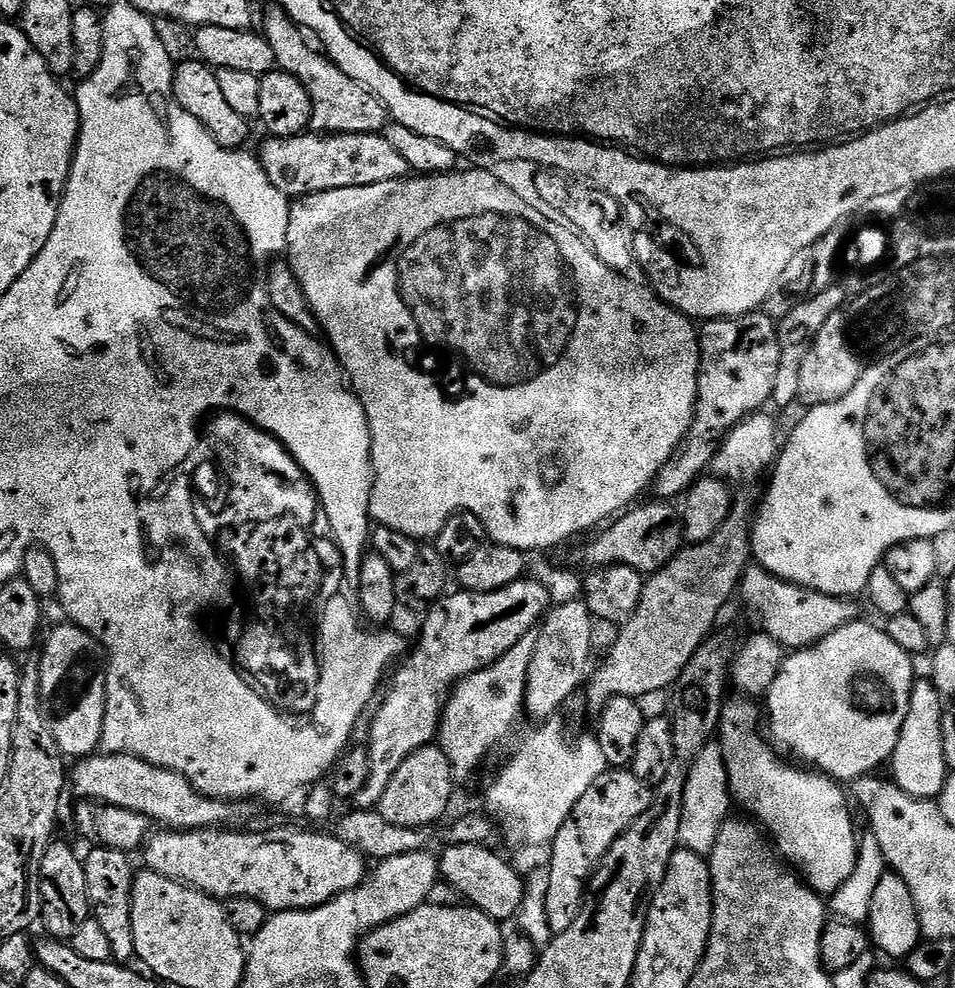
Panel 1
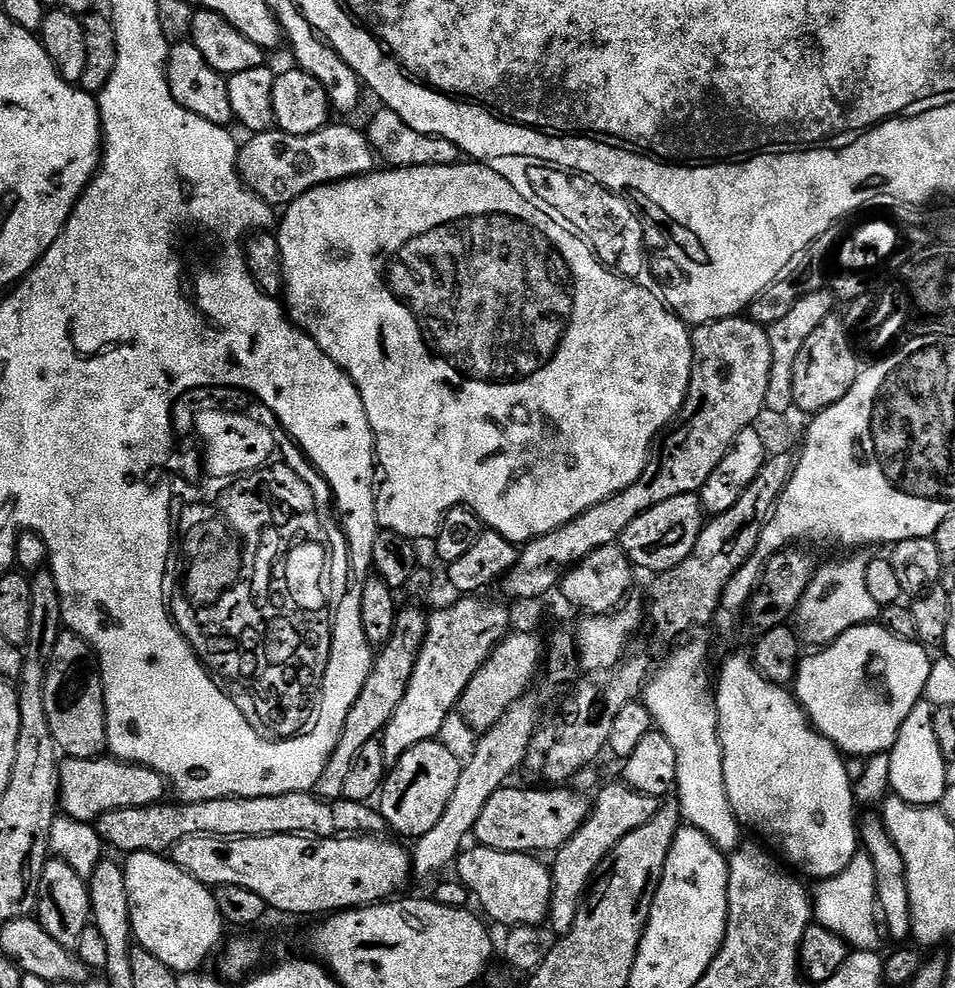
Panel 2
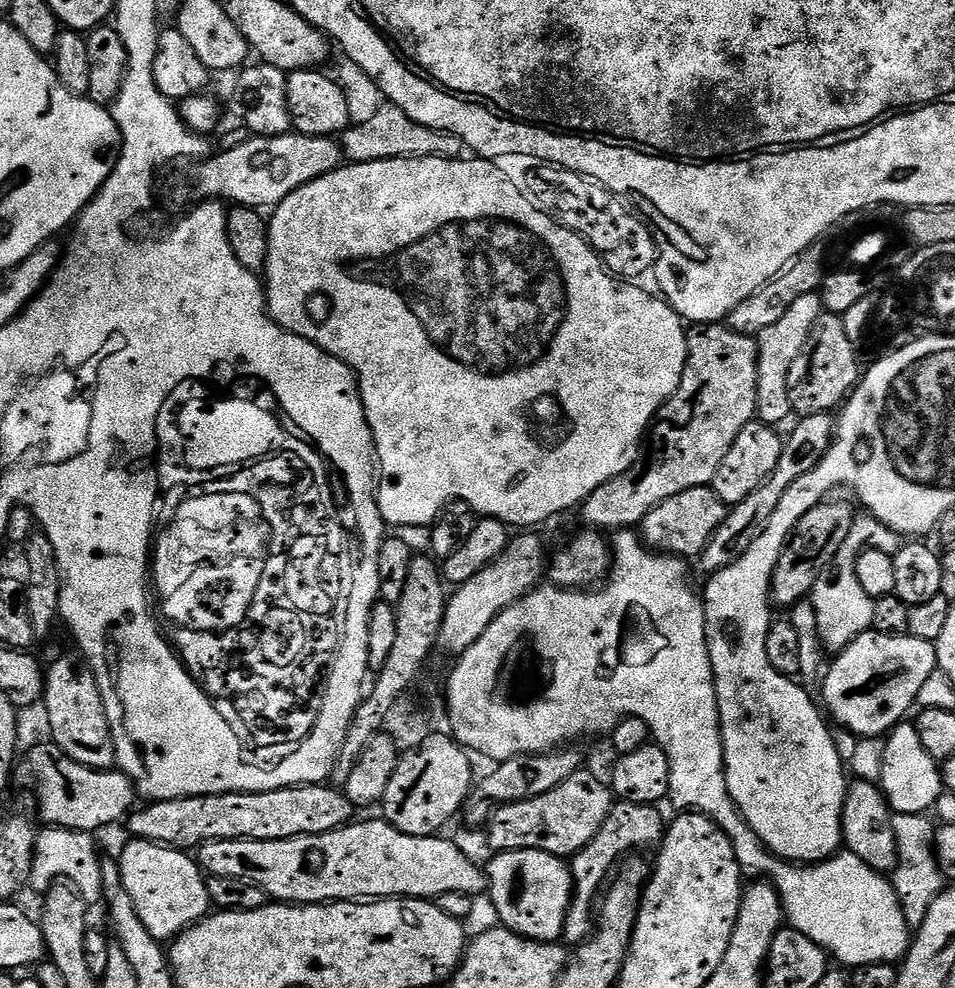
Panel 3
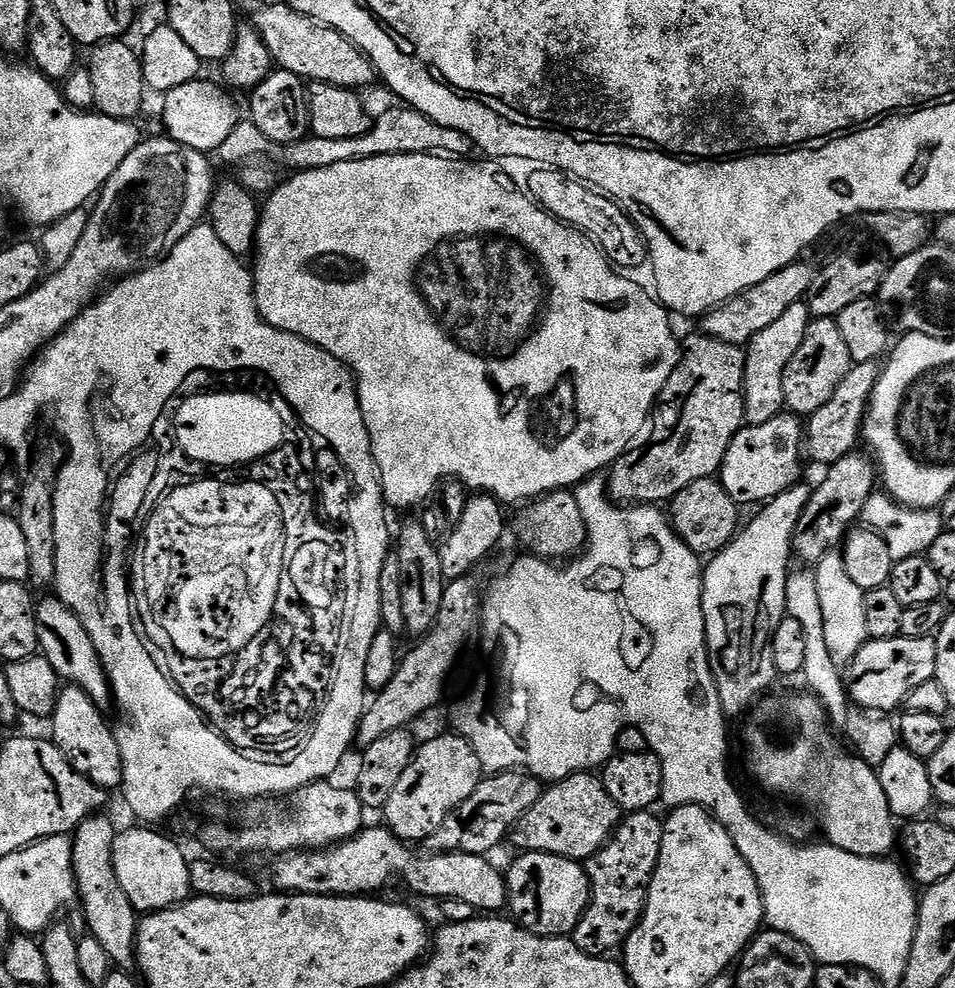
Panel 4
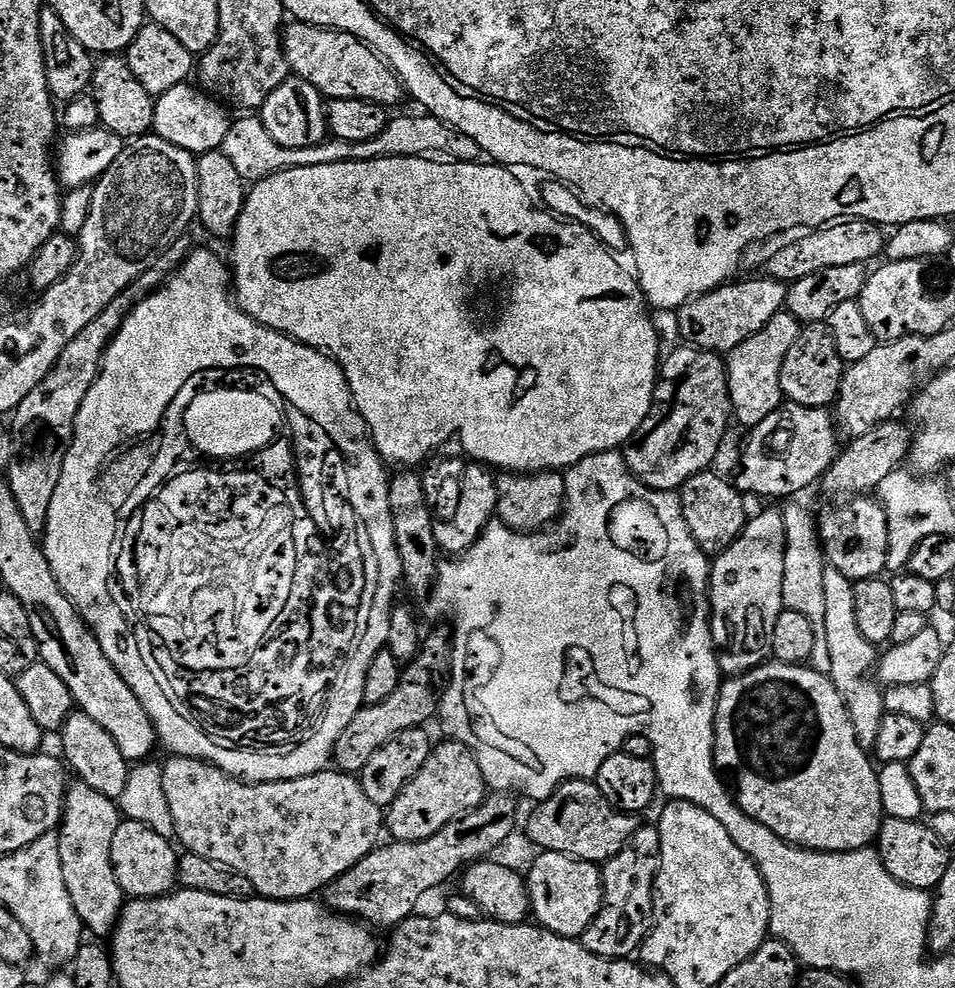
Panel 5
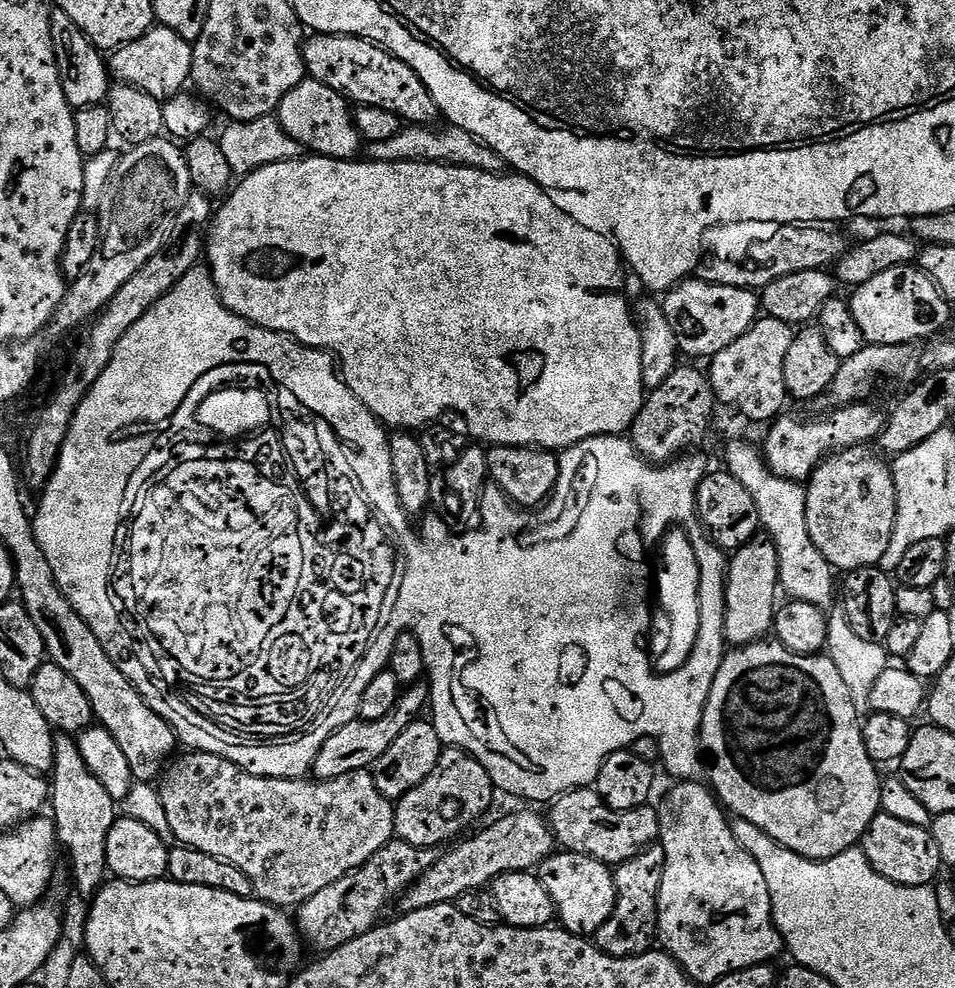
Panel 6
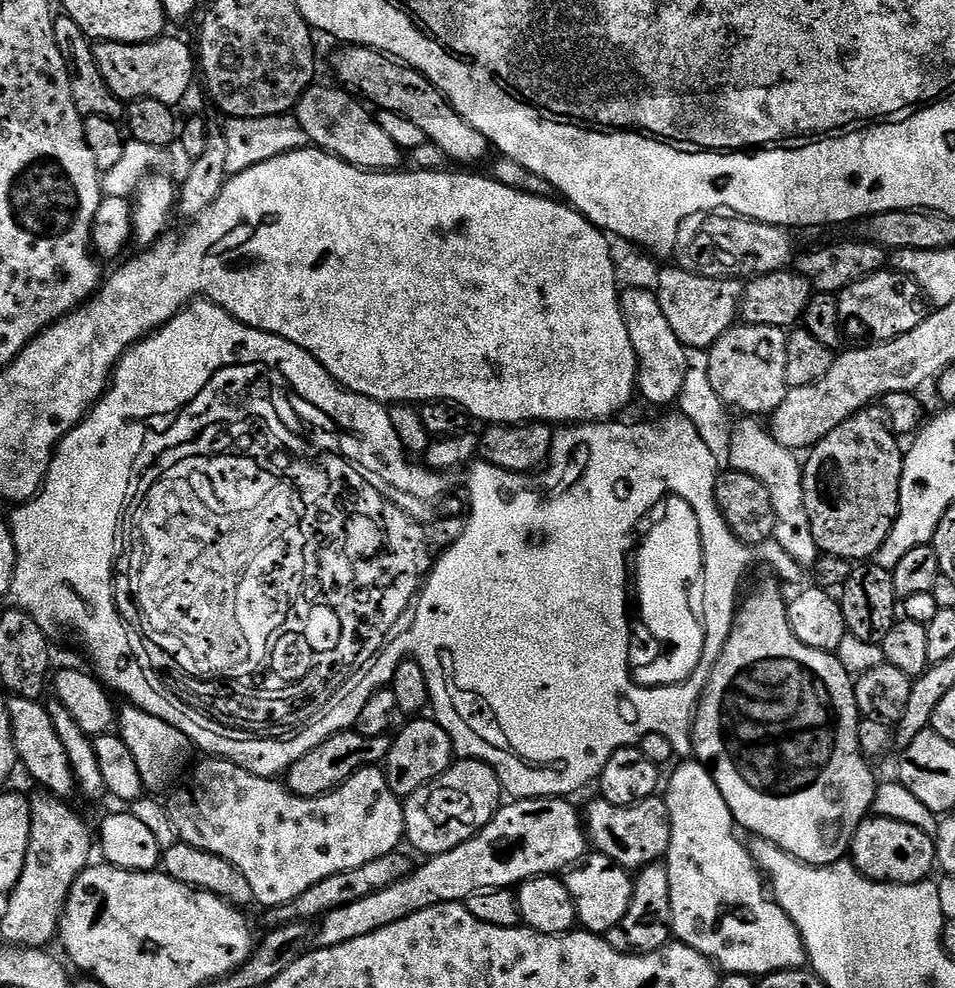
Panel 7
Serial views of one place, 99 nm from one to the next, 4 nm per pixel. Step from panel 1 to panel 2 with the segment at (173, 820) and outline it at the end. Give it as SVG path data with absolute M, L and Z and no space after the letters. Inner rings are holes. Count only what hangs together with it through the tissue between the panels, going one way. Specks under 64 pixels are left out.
M68 758L59 765L59 771L60 800L58 804L63 815L69 816L71 820L95 822L102 814L106 814L110 810L141 808L161 803L165 799L166 781L164 777L140 764L129 764L127 760L115 758L74 760Z

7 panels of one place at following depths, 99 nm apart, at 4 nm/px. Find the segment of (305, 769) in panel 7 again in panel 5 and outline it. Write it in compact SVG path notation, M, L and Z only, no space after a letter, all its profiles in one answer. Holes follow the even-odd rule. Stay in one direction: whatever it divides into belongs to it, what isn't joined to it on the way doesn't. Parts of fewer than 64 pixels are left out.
M445 626L437 632L423 637L420 653L413 658L400 673L400 681L394 694L380 704L370 704L358 710L354 718L350 718L350 726L342 730L336 743L334 764L341 772L359 774L374 758L374 753L382 750L390 738L402 734L402 730L422 728L430 719L438 716L440 710L440 697L450 683L452 670L452 633L451 627Z

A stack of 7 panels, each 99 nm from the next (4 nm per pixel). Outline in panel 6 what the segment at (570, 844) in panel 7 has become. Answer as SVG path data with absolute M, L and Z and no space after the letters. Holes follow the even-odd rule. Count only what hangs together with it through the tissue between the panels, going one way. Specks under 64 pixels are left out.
M512 812L509 816L494 821L489 828L482 829L477 836L471 836L464 838L469 840L461 839L452 846L457 848L449 847L445 856L443 853L434 866L430 866L430 870L422 874L422 878L418 878L404 891L398 901L401 913L453 903L462 894L487 889L493 880L507 872L530 872L539 869L541 862L554 852L552 830L548 821L541 813L539 816L536 812Z

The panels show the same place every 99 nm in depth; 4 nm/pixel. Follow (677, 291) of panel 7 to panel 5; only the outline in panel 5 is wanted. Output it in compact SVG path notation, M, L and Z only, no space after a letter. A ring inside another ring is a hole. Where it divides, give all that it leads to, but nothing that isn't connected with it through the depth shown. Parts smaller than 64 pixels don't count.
M744 280L741 284L729 282L722 288L715 288L704 296L695 296L675 313L680 327L681 341L691 347L704 348L708 352L727 354L733 352L746 338L758 334L770 318L785 311L788 303L788 284L783 280Z

